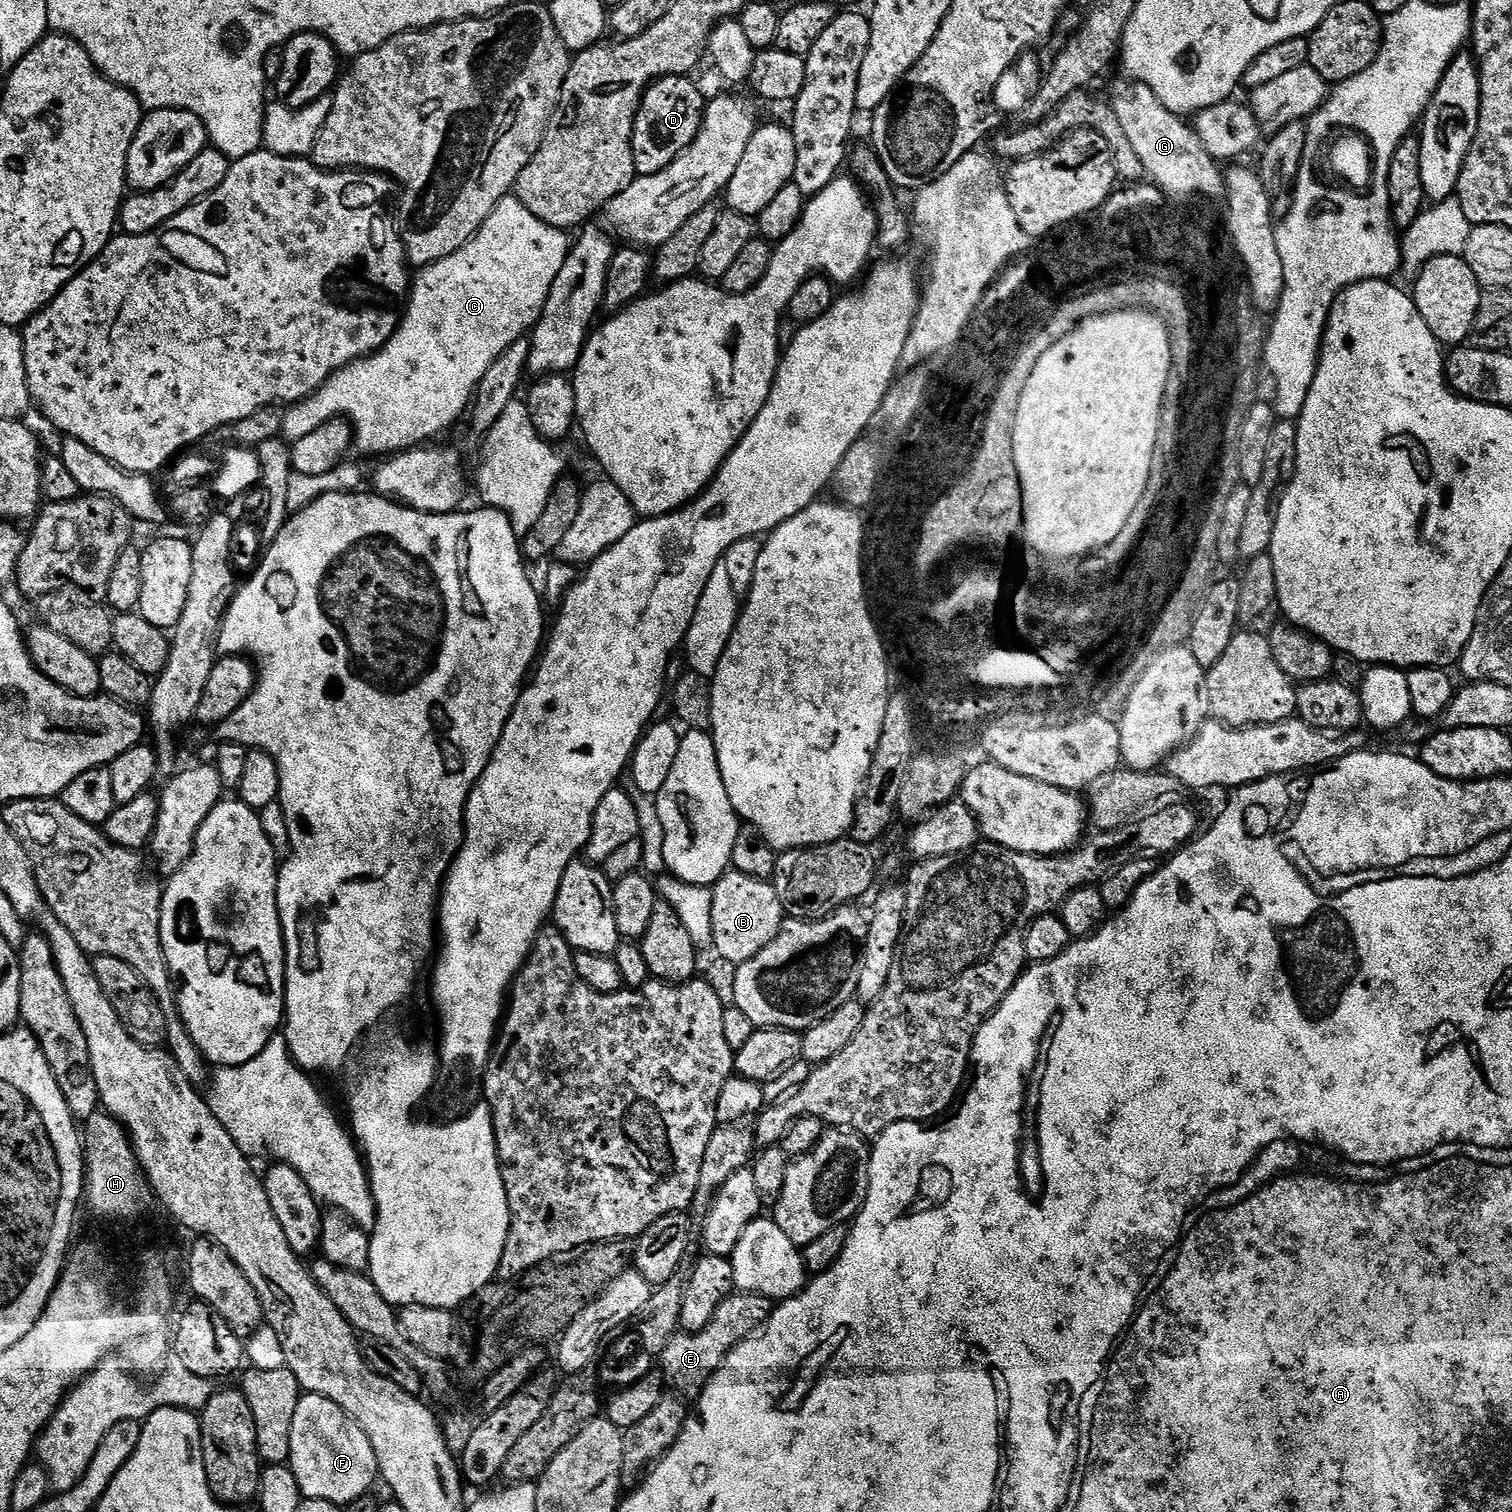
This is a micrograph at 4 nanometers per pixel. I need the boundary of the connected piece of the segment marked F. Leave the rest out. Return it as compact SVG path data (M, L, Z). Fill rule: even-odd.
M310 1392L301 1395L298 1402L298 1410L294 1410L294 1426L290 1426L290 1454L292 1455L290 1467L294 1478L298 1478L298 1486L300 1492L309 1500L325 1500L326 1502L334 1502L338 1505L353 1504L355 1500L360 1500L364 1496L369 1495L372 1483L377 1483L378 1469L376 1467L376 1459L374 1458L374 1446L370 1446L370 1438L366 1438L366 1434L362 1434L362 1430L358 1425L350 1419L342 1410L342 1406L338 1406L334 1402L330 1402L330 1398L322 1398L317 1392Z

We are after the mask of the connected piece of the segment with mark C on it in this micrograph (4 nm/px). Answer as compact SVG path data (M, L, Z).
M515 195L503 196L497 202L496 209L492 211L490 218L486 218L484 225L477 230L470 242L466 242L466 246L462 246L454 254L450 254L433 264L428 264L415 273L414 279L410 284L406 307L400 318L400 327L396 329L396 333L377 352L364 357L363 360L356 360L352 364L347 364L345 368L340 368L314 395L308 397L307 400L299 401L295 405L294 411L296 413L290 416L290 420L291 423L292 420L296 423L297 433L300 436L314 434L314 430L318 430L318 426L322 426L331 420L343 418L352 425L355 451L357 453L359 451L365 452L368 456L380 456L379 458L387 457L389 454L407 452L435 441L432 439L439 432L446 431L463 412L465 415L469 411L476 395L476 389L479 383L482 382L483 375L490 369L490 366L493 366L495 360L512 343L525 339L532 329L536 327L536 323L540 321L542 310L550 298L550 286L554 286L554 278L558 278L558 270L562 270L562 266L568 257L570 247L568 236L569 233L567 231L550 226L538 219L534 214L530 214L530 210L526 210L526 206L520 200L517 200Z

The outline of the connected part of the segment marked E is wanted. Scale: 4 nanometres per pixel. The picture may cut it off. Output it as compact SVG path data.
M737 1291L728 1296L722 1306L710 1318L710 1326L702 1326L697 1332L677 1331L668 1339L663 1352L659 1353L659 1371L664 1374L664 1383L673 1393L681 1397L699 1397L700 1391L707 1386L710 1378L716 1373L721 1362L731 1354L743 1340L747 1340L757 1330L764 1327L774 1307L773 1301L764 1296Z

